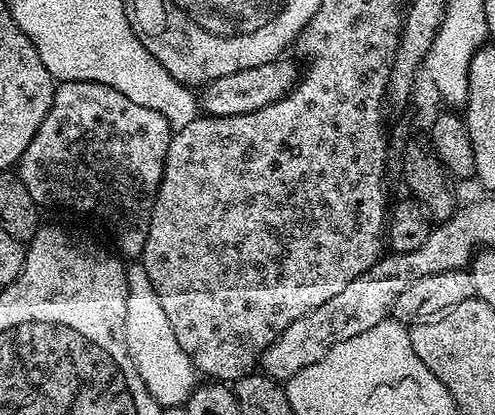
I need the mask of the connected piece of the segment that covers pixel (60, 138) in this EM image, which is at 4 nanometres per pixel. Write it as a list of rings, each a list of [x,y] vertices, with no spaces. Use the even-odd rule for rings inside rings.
[[[62,82],[56,87],[50,112],[46,112],[26,152],[22,152],[18,177],[37,206],[69,210],[72,214],[81,214],[97,222],[117,246],[115,249],[121,259],[136,260],[146,248],[150,216],[164,175],[164,161],[173,133],[167,120],[154,112],[154,108],[142,108],[142,104],[126,100],[126,96],[114,88],[97,82]]]

